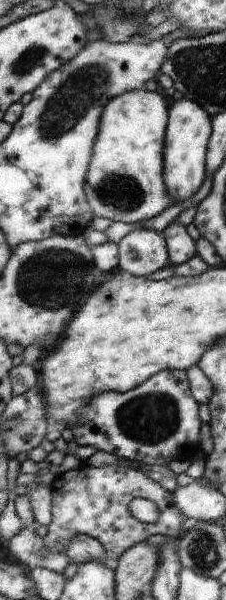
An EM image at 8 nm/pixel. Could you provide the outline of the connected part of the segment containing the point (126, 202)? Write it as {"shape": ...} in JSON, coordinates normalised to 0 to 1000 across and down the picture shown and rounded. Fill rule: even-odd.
{"shape":[[[619,148],[540,155],[460,175],[363,305],[381,338],[416,362],[469,362],[496,372],[611,372],[752,342],[717,298],[735,198],[752,195],[735,195],[735,168],[717,162],[690,152]]]}

